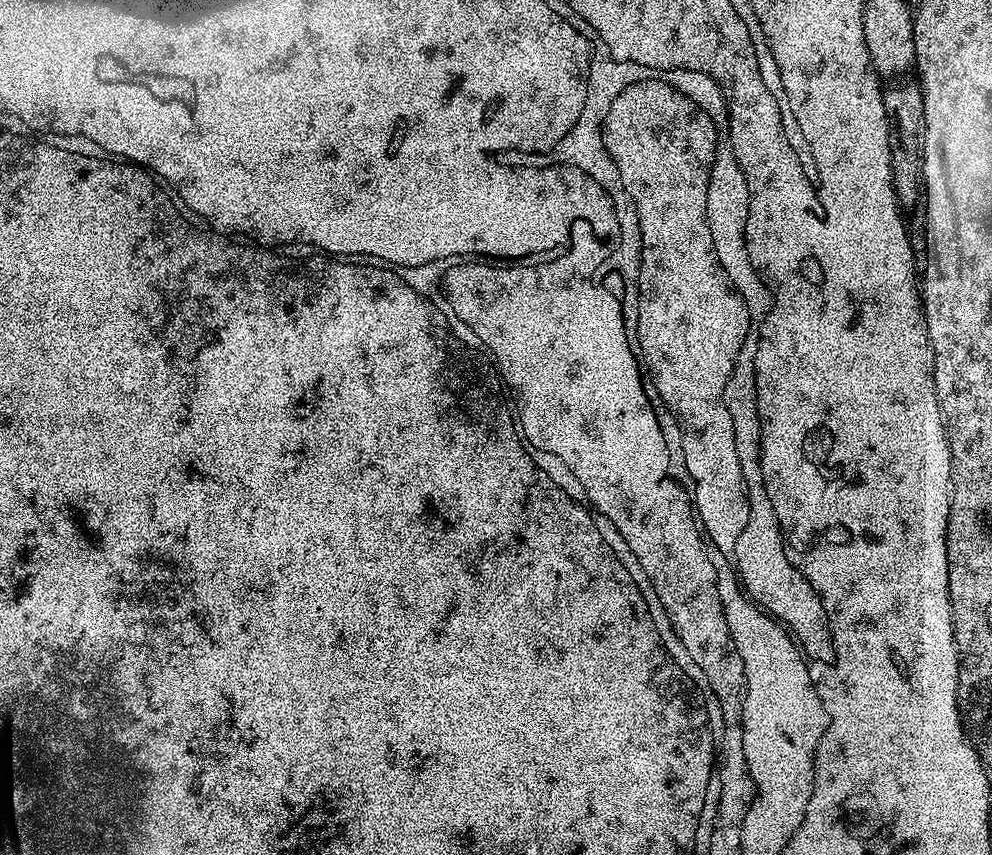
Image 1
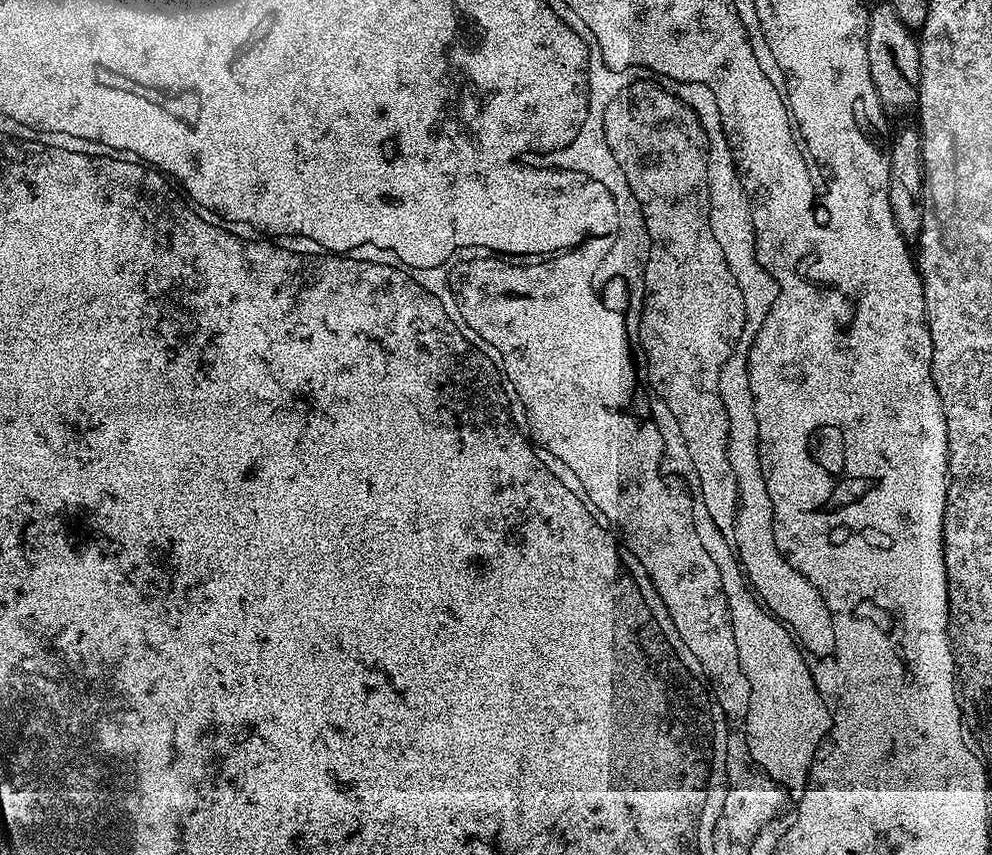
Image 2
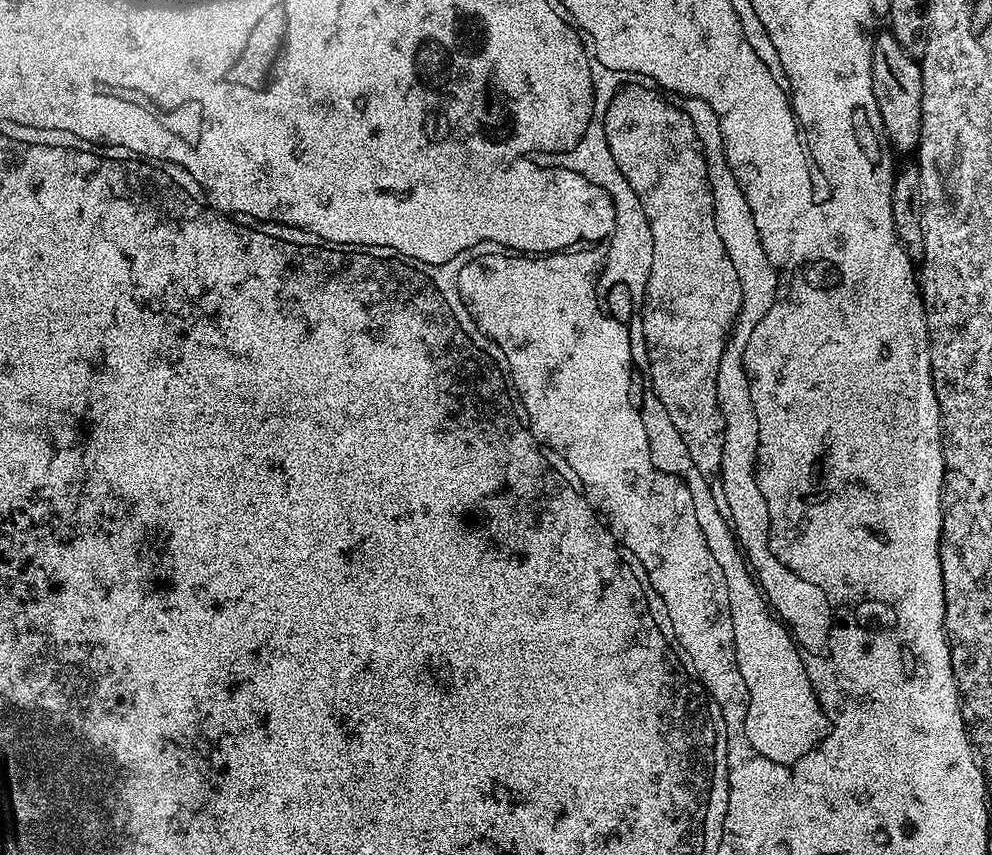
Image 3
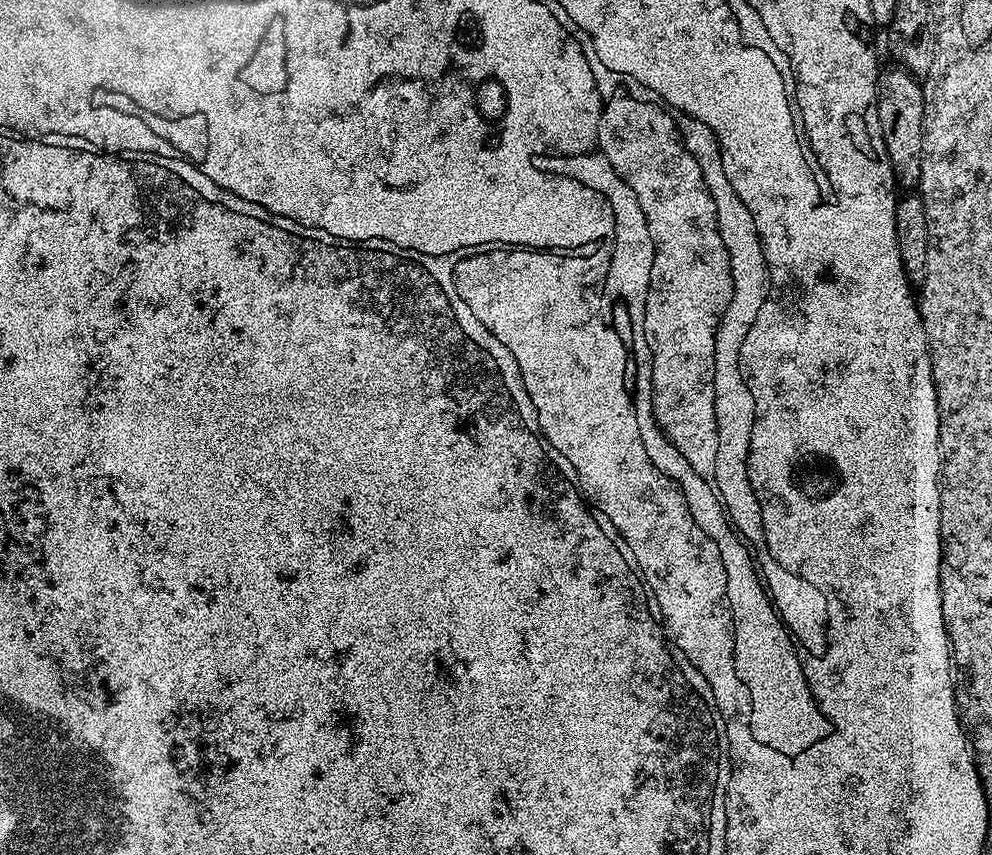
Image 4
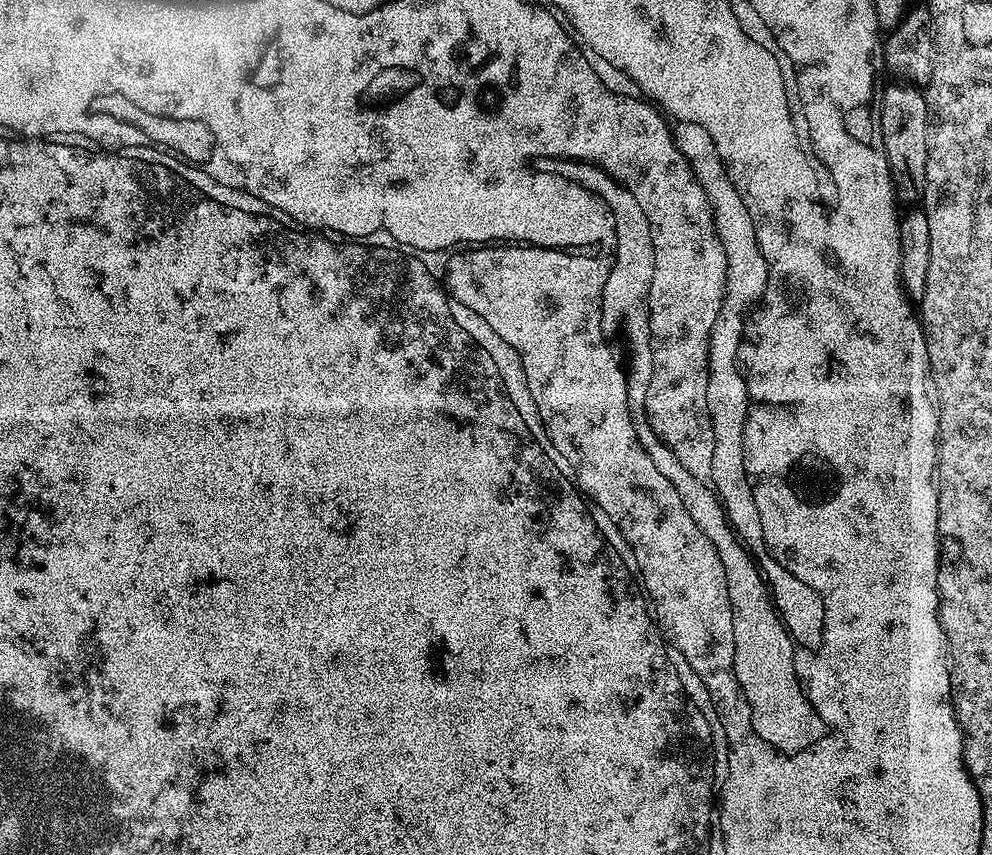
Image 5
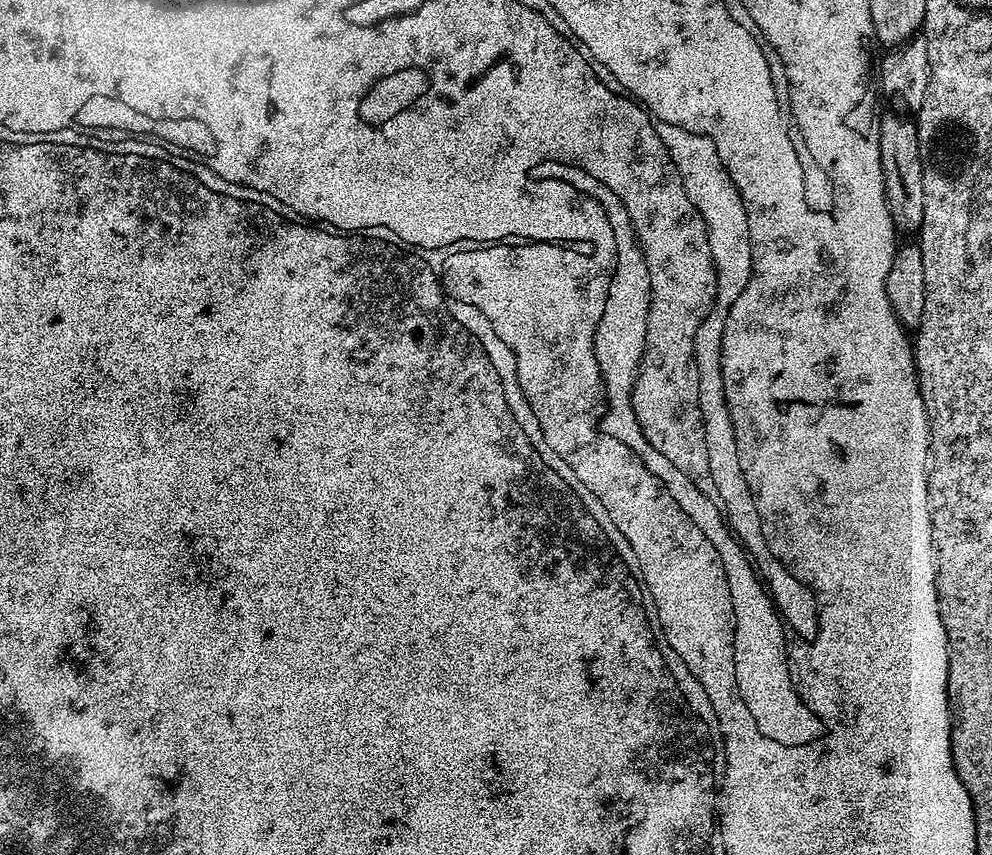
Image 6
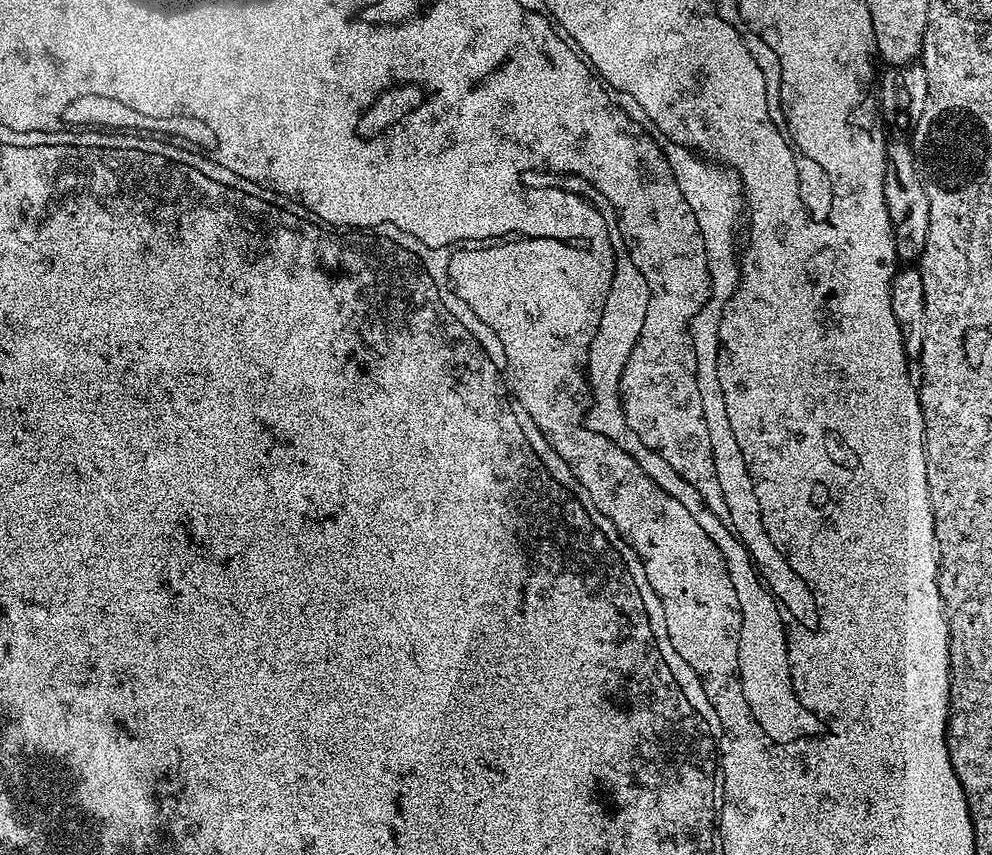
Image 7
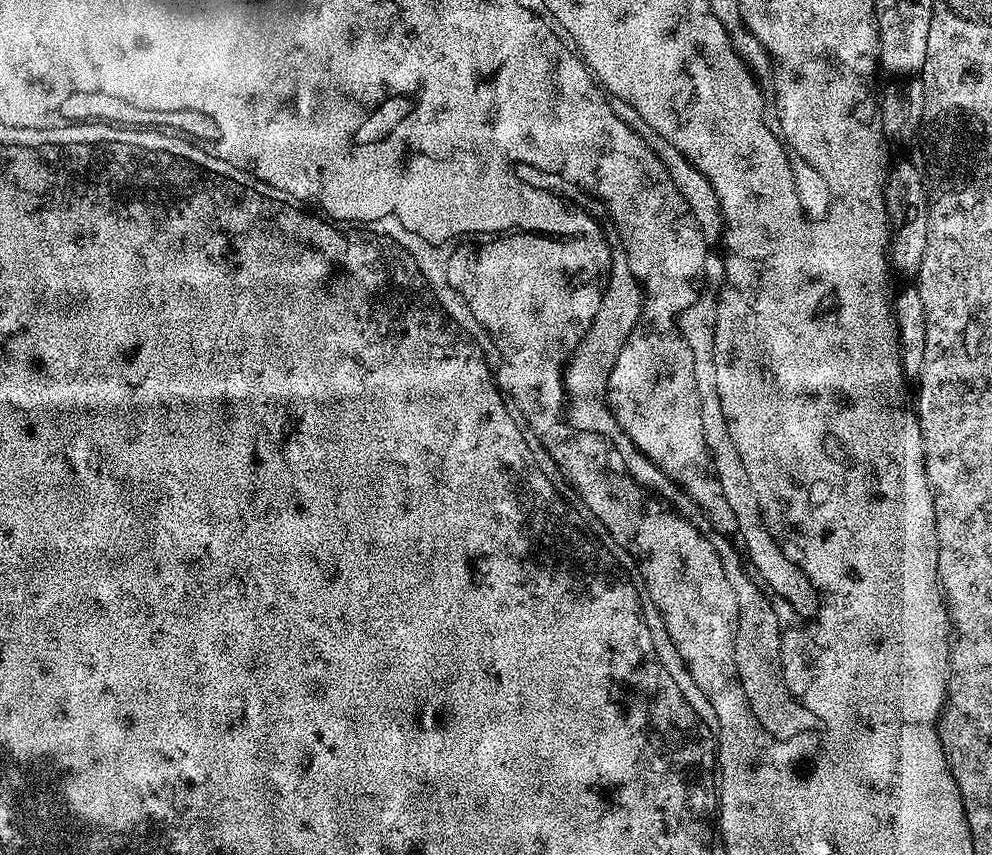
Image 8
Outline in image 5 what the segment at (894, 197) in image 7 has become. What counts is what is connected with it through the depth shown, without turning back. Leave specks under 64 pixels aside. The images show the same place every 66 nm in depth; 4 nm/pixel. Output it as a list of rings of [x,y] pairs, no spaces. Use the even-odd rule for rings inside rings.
[[[896,86],[888,88],[878,96],[878,127],[882,146],[886,150],[886,162],[890,166],[892,187],[896,193],[897,201],[908,203],[908,206],[921,199],[922,185],[926,182],[926,158],[928,157],[928,134],[930,131],[930,117],[928,114],[928,101],[925,93],[916,86]]]

